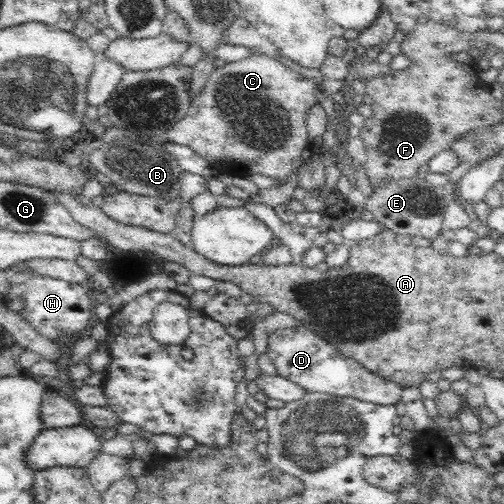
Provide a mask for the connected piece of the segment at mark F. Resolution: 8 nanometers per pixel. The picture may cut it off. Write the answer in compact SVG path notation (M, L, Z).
M423 14L416 18L416 26L410 30L410 32L406 32L404 40L402 40L401 44L401 54L406 56L411 64L403 70L394 71L390 70L388 72L384 72L382 74L378 74L376 76L372 76L366 80L366 90L367 93L371 96L373 102L371 104L372 114L368 116L368 118L364 119L362 127L359 127L359 135L358 137L364 143L364 148L366 151L366 163L364 164L365 170L369 176L369 182L376 186L376 184L380 184L380 182L386 182L386 179L390 178L412 178L421 175L419 168L427 163L430 159L433 159L439 152L444 150L448 150L451 147L451 142L460 135L465 135L469 130L476 130L478 128L484 126L492 126L497 125L498 123L502 123L502 110L503 102L499 99L495 99L491 95L491 84L485 81L485 78L475 69L468 68L466 63L457 61L453 59L452 56L454 54L459 54L463 52L471 52L474 49L474 44L476 41L476 34L468 33L468 32L460 32L457 28L450 26L448 24L442 24L440 22L436 22L431 18L427 18Z

